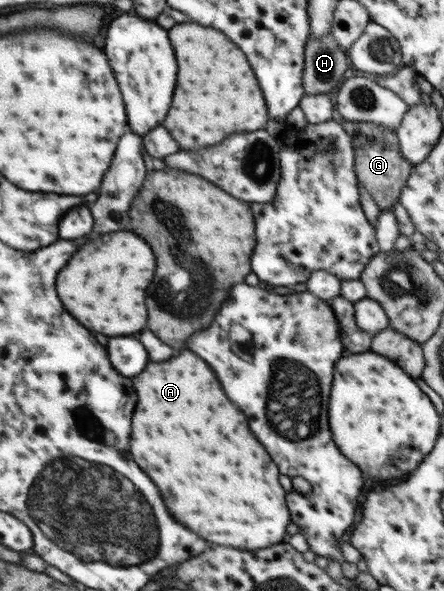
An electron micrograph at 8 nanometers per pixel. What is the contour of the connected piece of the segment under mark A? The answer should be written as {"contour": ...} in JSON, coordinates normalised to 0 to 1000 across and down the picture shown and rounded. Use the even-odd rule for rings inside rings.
{"contour":[[[412,594],[408,601],[376,607],[367,614],[336,614],[327,621],[327,628],[318,628],[318,635],[300,638],[300,655],[309,662],[309,689],[304,689],[304,702],[300,702],[300,733],[295,733],[295,770],[309,780],[309,787],[345,810],[345,817],[358,824],[376,861],[385,865],[385,871],[421,888],[430,898],[439,898],[444,905],[471,912],[475,919],[493,919],[493,922],[520,922],[534,929],[588,929],[644,915],[649,907],[646,888],[651,885],[651,861],[642,854],[642,831],[628,821],[628,797],[624,787],[610,780],[610,773],[601,770],[601,763],[592,760],[588,750],[579,750],[579,743],[565,736],[561,719],[552,702],[543,699],[543,692],[520,682],[511,675],[511,668],[498,658],[493,641],[484,638],[480,624],[435,594]]]}

